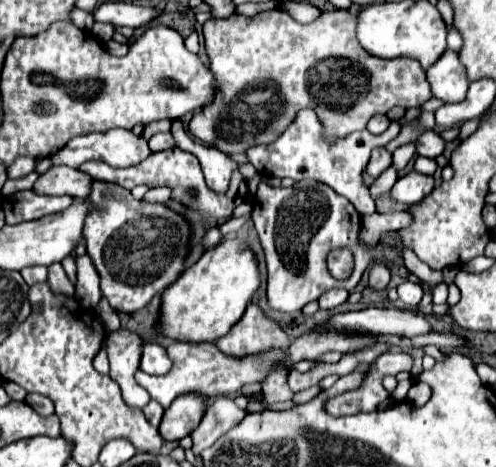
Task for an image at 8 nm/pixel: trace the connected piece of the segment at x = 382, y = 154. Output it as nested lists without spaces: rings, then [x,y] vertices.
[[[376,147],[376,149],[372,151],[370,163],[368,163],[368,173],[370,173],[372,177],[378,177],[390,163],[392,163],[392,153],[390,153],[386,147]]]

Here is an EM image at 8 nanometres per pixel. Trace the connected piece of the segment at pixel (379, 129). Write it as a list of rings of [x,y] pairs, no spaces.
[[[374,115],[370,121],[368,121],[368,131],[374,133],[374,135],[380,135],[388,129],[390,125],[390,119],[386,115]]]

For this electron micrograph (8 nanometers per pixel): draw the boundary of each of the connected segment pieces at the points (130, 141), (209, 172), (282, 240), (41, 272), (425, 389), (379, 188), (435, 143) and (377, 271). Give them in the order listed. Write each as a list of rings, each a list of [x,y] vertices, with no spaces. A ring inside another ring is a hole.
[[[110,129],[108,133],[88,133],[82,137],[74,137],[68,141],[64,149],[60,149],[58,155],[52,155],[52,165],[68,165],[68,167],[80,167],[84,161],[104,161],[112,167],[130,167],[140,163],[151,154],[148,142],[142,135],[134,135],[128,129]]]
[[[174,121],[172,125],[172,135],[176,139],[176,147],[180,149],[186,149],[190,153],[194,153],[200,163],[202,163],[202,171],[204,171],[204,177],[206,177],[206,185],[210,189],[214,189],[216,193],[218,191],[226,191],[226,183],[232,175],[232,169],[238,169],[238,163],[230,161],[222,151],[218,151],[216,147],[208,147],[208,145],[202,145],[202,143],[196,143],[192,141],[186,131],[182,129],[182,121]]]
[[[300,181],[298,187],[288,189],[260,183],[252,221],[266,257],[268,303],[284,313],[300,311],[306,303],[318,299],[324,291],[334,287],[352,291],[374,257],[392,261],[398,253],[396,247],[384,243],[380,243],[374,251],[366,251],[358,245],[358,231],[362,225],[360,213],[354,211],[354,205],[346,197],[340,197],[320,181]],[[340,247],[348,247],[354,257],[354,269],[348,279],[334,279],[326,267],[328,253]]]
[[[24,267],[20,275],[24,277],[28,285],[34,285],[34,283],[42,283],[48,279],[48,269],[46,267]]]
[[[416,381],[416,383],[410,387],[406,401],[410,401],[410,403],[416,405],[416,407],[420,407],[420,405],[424,405],[424,403],[430,399],[430,393],[432,393],[432,391],[430,391],[428,383],[420,383],[420,381]]]
[[[390,165],[390,167],[388,167],[388,171],[384,171],[384,175],[380,175],[380,177],[374,181],[374,185],[370,187],[372,197],[376,199],[378,195],[382,195],[382,193],[390,191],[390,189],[392,189],[392,185],[396,183],[396,179],[398,179],[398,171]]]
[[[426,131],[424,135],[420,135],[414,145],[416,145],[416,153],[422,157],[438,157],[444,151],[444,141],[434,131]]]
[[[374,265],[372,271],[370,271],[370,283],[368,283],[368,287],[374,289],[374,291],[382,291],[382,289],[388,287],[388,283],[390,283],[390,271],[388,271],[388,267]]]

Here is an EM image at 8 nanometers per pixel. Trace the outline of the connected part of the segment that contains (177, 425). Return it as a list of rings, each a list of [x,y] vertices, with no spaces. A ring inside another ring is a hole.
[[[180,395],[162,417],[158,427],[160,437],[164,441],[180,441],[182,437],[190,435],[198,423],[202,421],[206,409],[206,397],[200,395]]]

